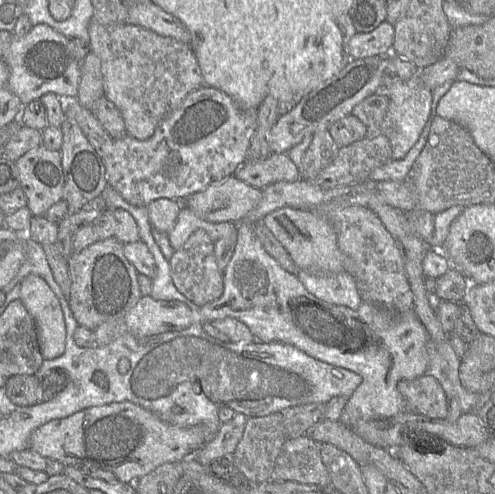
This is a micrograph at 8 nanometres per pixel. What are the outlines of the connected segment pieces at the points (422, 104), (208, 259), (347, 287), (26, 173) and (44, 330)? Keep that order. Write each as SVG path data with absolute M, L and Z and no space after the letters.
M420 70L408 81L392 85L386 93L389 99L387 112L377 133L387 137L392 149L392 158L401 159L417 142L431 111L432 91L420 78Z
M199 229L169 260L174 285L180 293L199 307L216 301L223 293L224 273L218 267L214 249L215 243L203 229Z
M299 270L297 277L309 293L327 303L356 310L362 302L355 279L345 271L316 277Z
M41 144L16 160L15 165L32 216L44 216L53 204L63 199L60 151L49 150Z
M29 274L20 282L19 299L35 322L43 359L61 356L65 351L65 321L60 303L49 285L40 276Z

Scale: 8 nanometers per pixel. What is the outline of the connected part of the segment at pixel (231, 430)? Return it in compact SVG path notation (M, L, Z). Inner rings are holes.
M234 414L229 422L221 424L216 435L194 455L195 459L202 466L209 467L218 458L231 457L243 436L247 419L244 414Z

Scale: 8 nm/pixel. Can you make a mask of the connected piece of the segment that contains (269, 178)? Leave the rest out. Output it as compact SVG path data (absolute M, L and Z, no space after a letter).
M271 153L260 160L247 160L235 172L235 177L261 190L277 182L301 179L298 167L287 154L280 153Z

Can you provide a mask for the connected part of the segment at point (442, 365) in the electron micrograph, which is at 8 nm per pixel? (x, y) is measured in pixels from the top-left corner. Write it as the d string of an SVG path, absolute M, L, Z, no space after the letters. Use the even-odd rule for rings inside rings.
M448 338L433 344L428 340L428 367L425 375L433 376L441 384L447 398L457 399L462 414L474 413L479 394L465 389L459 378L461 359L450 344Z

